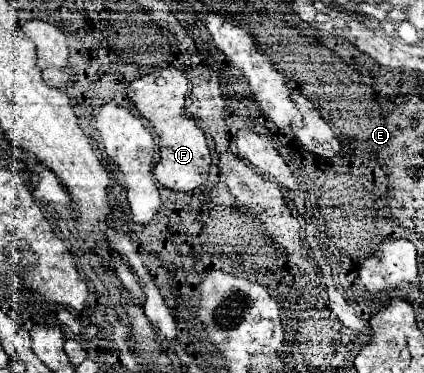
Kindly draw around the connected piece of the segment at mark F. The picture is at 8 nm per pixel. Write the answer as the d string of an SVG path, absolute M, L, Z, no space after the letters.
M160 69L156 73L134 79L128 85L128 97L134 101L140 115L154 125L160 137L162 159L154 167L154 175L168 189L170 185L176 185L176 191L180 193L188 193L200 187L206 181L212 165L204 131L196 125L192 117L186 115L186 91L188 91L188 77L178 69Z

